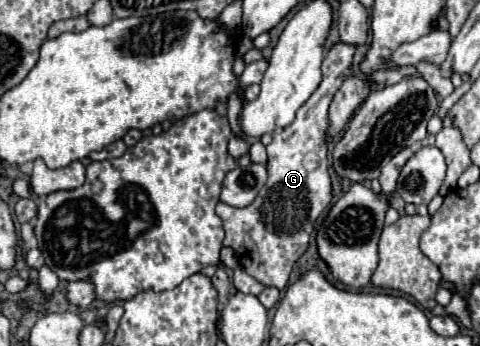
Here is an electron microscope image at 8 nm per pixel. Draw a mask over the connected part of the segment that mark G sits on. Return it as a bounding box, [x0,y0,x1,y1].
[216,42,356,290]

